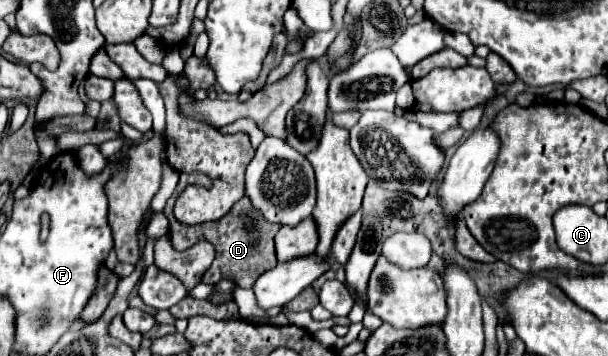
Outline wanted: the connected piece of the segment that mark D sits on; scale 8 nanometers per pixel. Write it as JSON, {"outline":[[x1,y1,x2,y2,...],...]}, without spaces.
{"outline":[[193,172,193,174,181,174,181,180,177,184,177,190,173,192,173,196,167,200,165,206,165,216,169,218,169,234,171,234,171,242,175,248,191,248,193,244,207,240,213,244,215,248,215,260,211,264,211,268,205,272,203,282,209,284,217,284,223,278,235,282,239,288,251,288,255,284,255,280,259,278,259,274,271,270,271,266,277,264,275,260,275,248,273,248,273,236,279,230,279,226,269,224,263,220,263,216,251,206,249,198,241,198,231,210,229,214,225,214,221,220,215,222,203,222,203,224,183,224,177,218,173,218,173,206,175,206,175,198,187,188,187,186,205,186,209,188,209,178,205,174]]}

